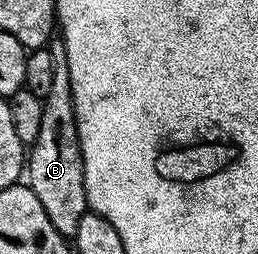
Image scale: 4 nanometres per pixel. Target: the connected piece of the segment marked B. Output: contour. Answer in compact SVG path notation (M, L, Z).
M60 38L51 39L48 47L56 74L42 101L40 135L28 148L28 187L36 194L36 198L40 198L40 206L44 206L44 214L48 214L52 226L56 226L62 236L73 238L76 226L80 226L80 218L88 210L84 190L84 162L80 154L78 119L72 102L72 78L68 74L66 47Z

